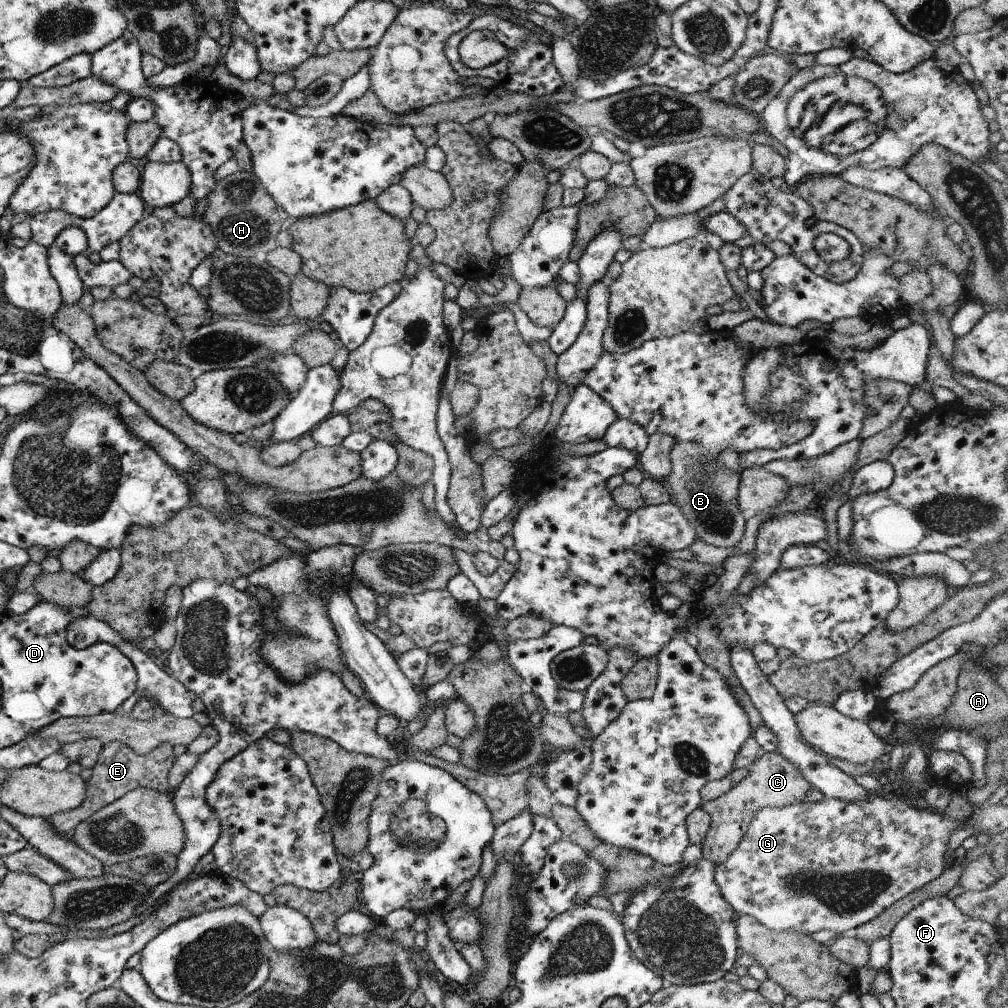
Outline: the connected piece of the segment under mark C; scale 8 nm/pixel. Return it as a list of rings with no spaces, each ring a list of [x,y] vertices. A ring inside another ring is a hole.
[[[775,751],[764,752],[749,765],[749,773],[725,794],[700,804],[699,807],[710,816],[709,828],[699,844],[702,858],[719,866],[737,848],[741,836],[745,834],[749,821],[757,810],[801,804],[809,790],[811,790],[809,782],[801,778],[801,772],[789,760],[785,760]]]

